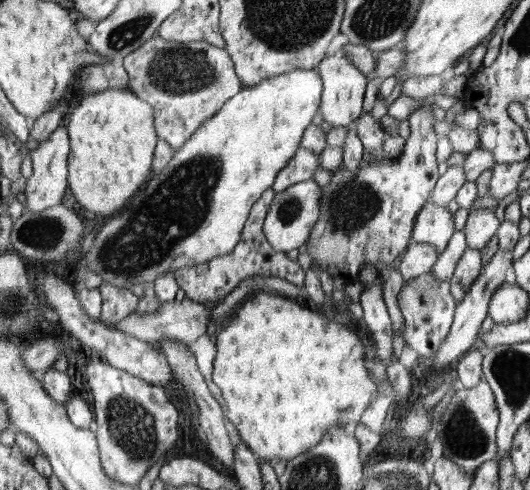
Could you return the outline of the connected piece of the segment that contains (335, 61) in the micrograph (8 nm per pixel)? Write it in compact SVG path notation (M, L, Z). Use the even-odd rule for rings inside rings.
M342 49L336 50L334 54L322 59L317 70L321 73L325 85L321 99L321 113L324 121L329 122L332 128L348 126L362 112L362 100L364 100L364 92L366 92L366 76Z

